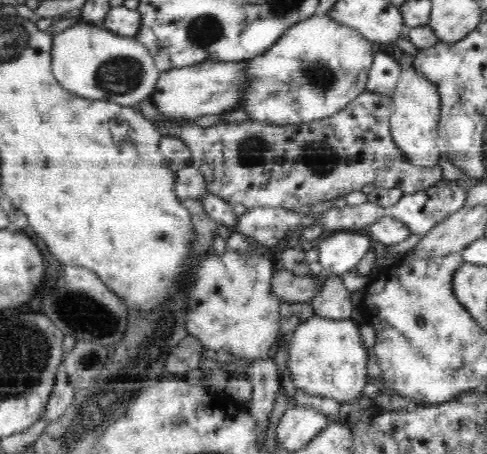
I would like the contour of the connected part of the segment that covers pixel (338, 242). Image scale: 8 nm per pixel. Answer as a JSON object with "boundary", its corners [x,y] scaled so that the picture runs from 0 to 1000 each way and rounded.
{"boundary":[[[696,509],[674,513],[665,529],[653,533],[653,577],[669,601],[702,610],[710,599],[729,595],[739,573],[762,555],[764,529],[743,511]]]}

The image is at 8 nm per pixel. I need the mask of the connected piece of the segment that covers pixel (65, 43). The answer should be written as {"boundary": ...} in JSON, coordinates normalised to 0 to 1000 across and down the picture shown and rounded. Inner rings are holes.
{"boundary":[[[170,46],[107,79],[105,156],[125,189],[156,211],[265,236],[310,216],[329,167],[312,121],[285,88]]]}

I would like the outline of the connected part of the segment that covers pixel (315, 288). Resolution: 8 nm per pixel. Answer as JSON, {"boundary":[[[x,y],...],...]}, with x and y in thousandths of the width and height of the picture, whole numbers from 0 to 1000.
{"boundary":[[[571,590],[559,612],[556,641],[573,665],[637,667],[661,632],[643,608],[606,608]]]}

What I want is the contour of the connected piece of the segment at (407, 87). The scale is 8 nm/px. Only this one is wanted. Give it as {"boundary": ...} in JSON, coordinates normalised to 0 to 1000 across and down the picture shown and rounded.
{"boundary":[[[842,150],[823,163],[805,211],[809,238],[801,256],[801,291],[840,359],[883,370],[899,359],[908,333],[899,319],[903,205],[895,198],[895,187],[854,152]]]}

